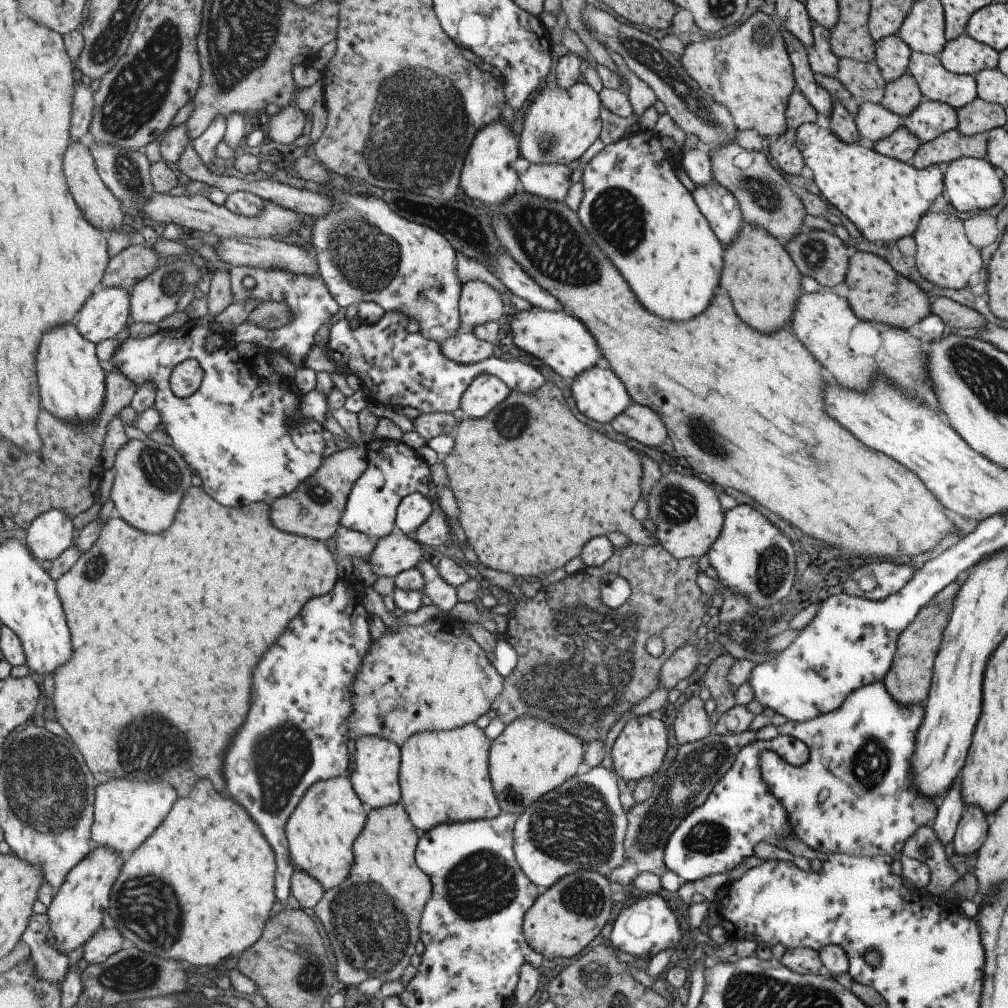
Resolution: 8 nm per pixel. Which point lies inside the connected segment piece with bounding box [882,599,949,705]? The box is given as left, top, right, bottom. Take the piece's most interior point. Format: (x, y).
(907, 680)

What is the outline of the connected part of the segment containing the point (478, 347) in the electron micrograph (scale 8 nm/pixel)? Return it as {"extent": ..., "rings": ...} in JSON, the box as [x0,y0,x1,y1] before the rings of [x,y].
{"extent":[439,330,493,365],"rings":[[[469,330],[459,331],[439,343],[443,356],[457,364],[470,365],[489,358],[493,354],[490,342],[479,340]]]}

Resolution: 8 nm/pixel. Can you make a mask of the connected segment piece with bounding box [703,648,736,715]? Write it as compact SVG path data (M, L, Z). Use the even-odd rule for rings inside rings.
M729 648L727 653L716 657L714 663L706 666L703 674L704 685L709 689L710 698L716 703L714 710L718 715L735 706L735 696L731 692L731 684L727 681L729 668L736 657L731 651Z

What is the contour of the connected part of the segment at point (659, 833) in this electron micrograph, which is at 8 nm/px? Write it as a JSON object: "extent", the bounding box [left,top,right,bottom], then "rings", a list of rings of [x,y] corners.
{"extent":[606,729,756,890],"rings":[[[747,729],[723,736],[709,732],[702,739],[683,743],[678,748],[675,760],[652,783],[653,795],[641,803],[635,803],[626,812],[626,862],[606,876],[612,887],[627,890],[639,873],[653,873],[660,877],[665,872],[662,854],[668,836],[689,811],[705,800],[721,774],[733,766],[732,762],[739,749],[755,738],[756,730]]]}

